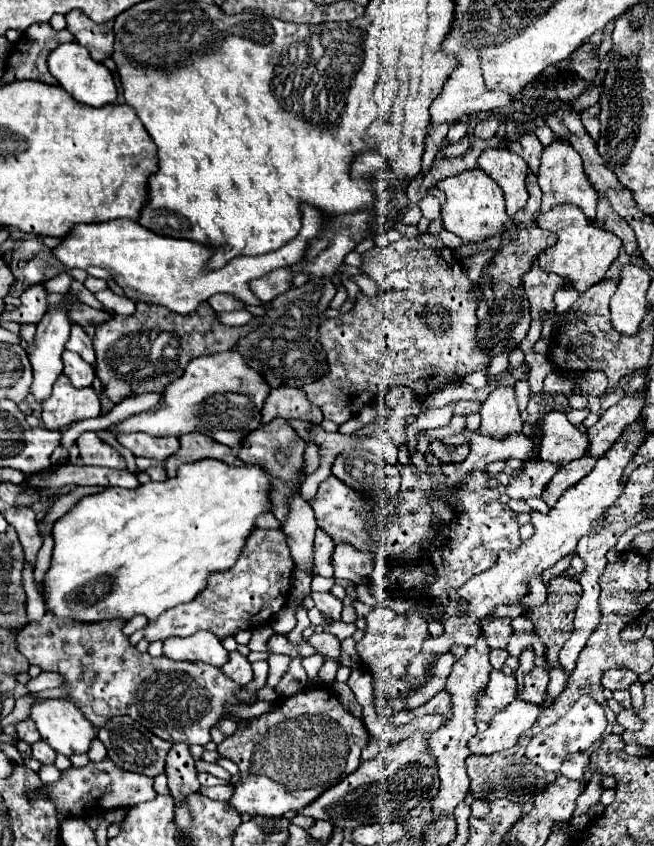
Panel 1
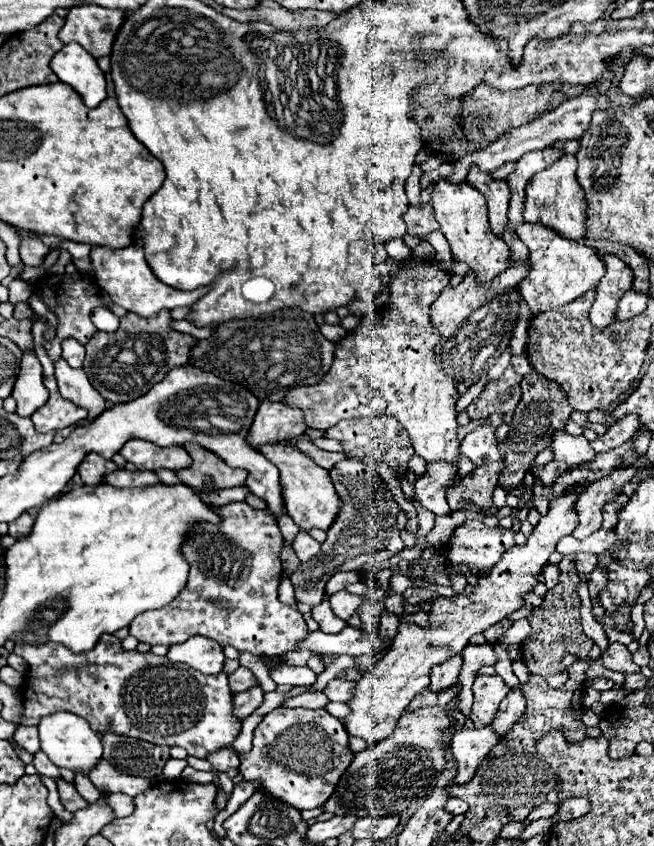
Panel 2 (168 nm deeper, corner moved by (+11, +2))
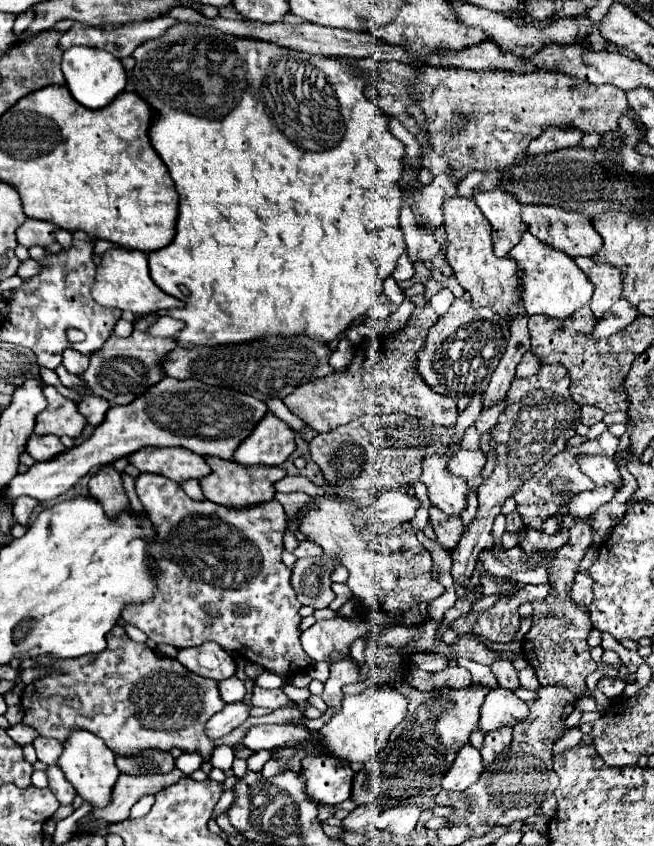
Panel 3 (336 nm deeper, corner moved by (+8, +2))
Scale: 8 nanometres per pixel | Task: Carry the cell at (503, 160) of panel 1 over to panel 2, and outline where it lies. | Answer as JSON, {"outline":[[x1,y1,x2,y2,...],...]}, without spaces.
{"outline":[[469,168,467,184,473,184,473,188,477,188,485,196,491,232,501,236,507,226,507,204,509,204,509,196,511,196,507,182,493,180,487,172,477,170,477,168]]}

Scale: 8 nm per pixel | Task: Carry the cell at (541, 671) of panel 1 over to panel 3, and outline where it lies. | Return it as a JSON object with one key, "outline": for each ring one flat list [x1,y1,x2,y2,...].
{"outline":[[502,726,498,730,492,730,486,734,484,738,484,746,482,746,482,758,484,758,484,766,492,764,494,758,506,748,510,746,512,740,512,726]]}

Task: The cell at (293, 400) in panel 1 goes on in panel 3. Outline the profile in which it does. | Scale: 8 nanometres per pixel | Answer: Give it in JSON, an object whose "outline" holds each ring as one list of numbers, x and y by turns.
{"outline":[[266,412,254,432,236,450,236,462,252,464,282,464,296,448,292,428,276,414]]}

